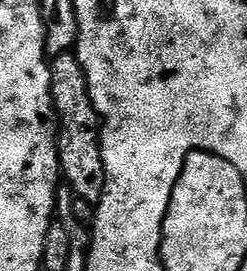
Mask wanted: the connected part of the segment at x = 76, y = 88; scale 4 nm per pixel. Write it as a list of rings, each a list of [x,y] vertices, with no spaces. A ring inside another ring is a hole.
[[[76,53],[58,54],[49,62],[51,72],[51,96],[53,97],[53,109],[60,121],[64,123],[63,132],[57,136],[57,160],[60,173],[64,181],[73,190],[74,195],[94,204],[101,201],[101,193],[105,191],[105,165],[101,155],[101,147],[97,145],[101,141],[101,132],[96,125],[88,126],[88,122],[98,121],[97,113],[93,107],[93,101],[87,88],[87,76],[79,64]]]

